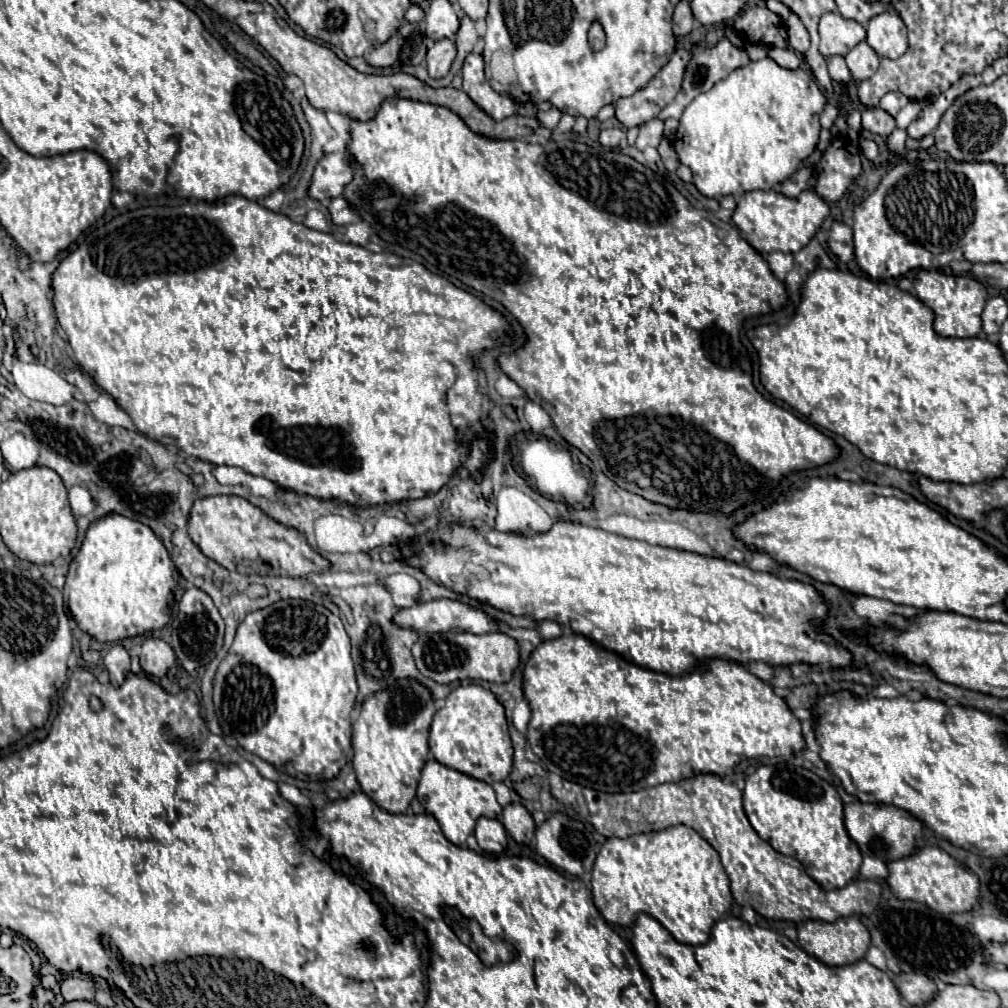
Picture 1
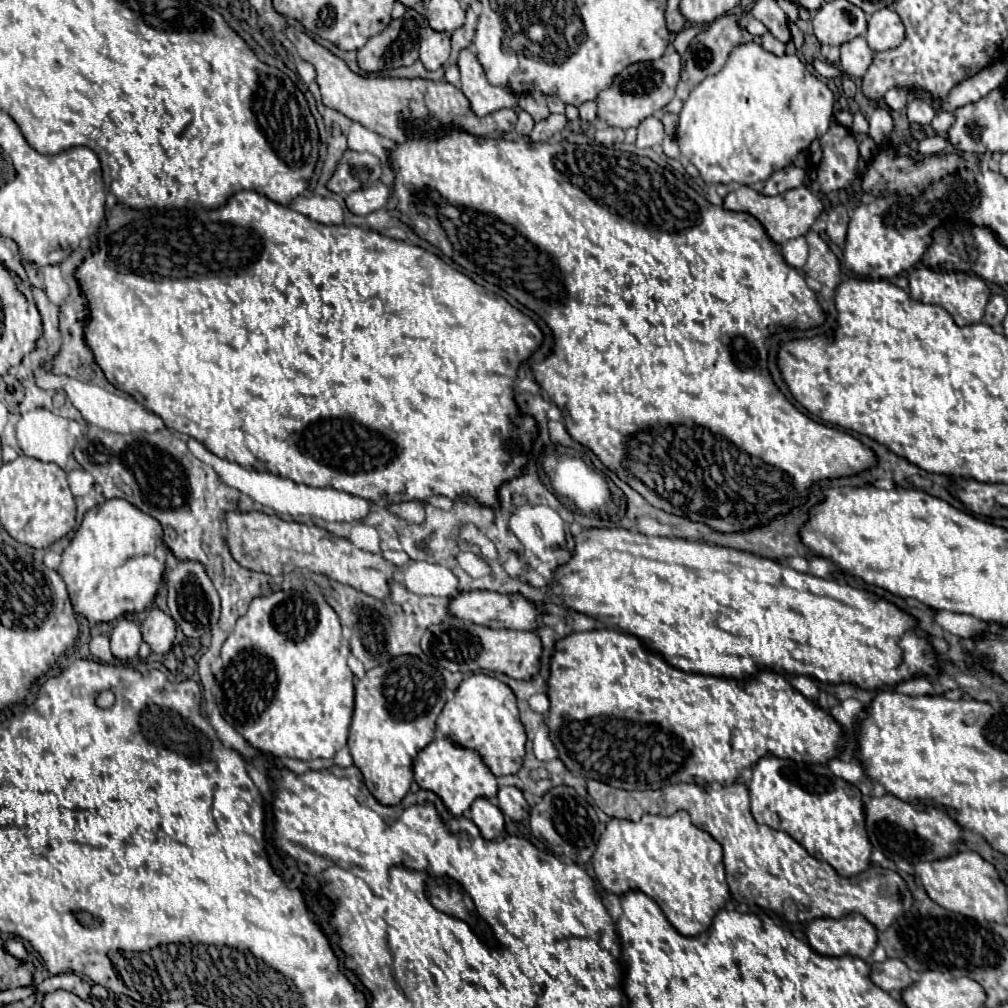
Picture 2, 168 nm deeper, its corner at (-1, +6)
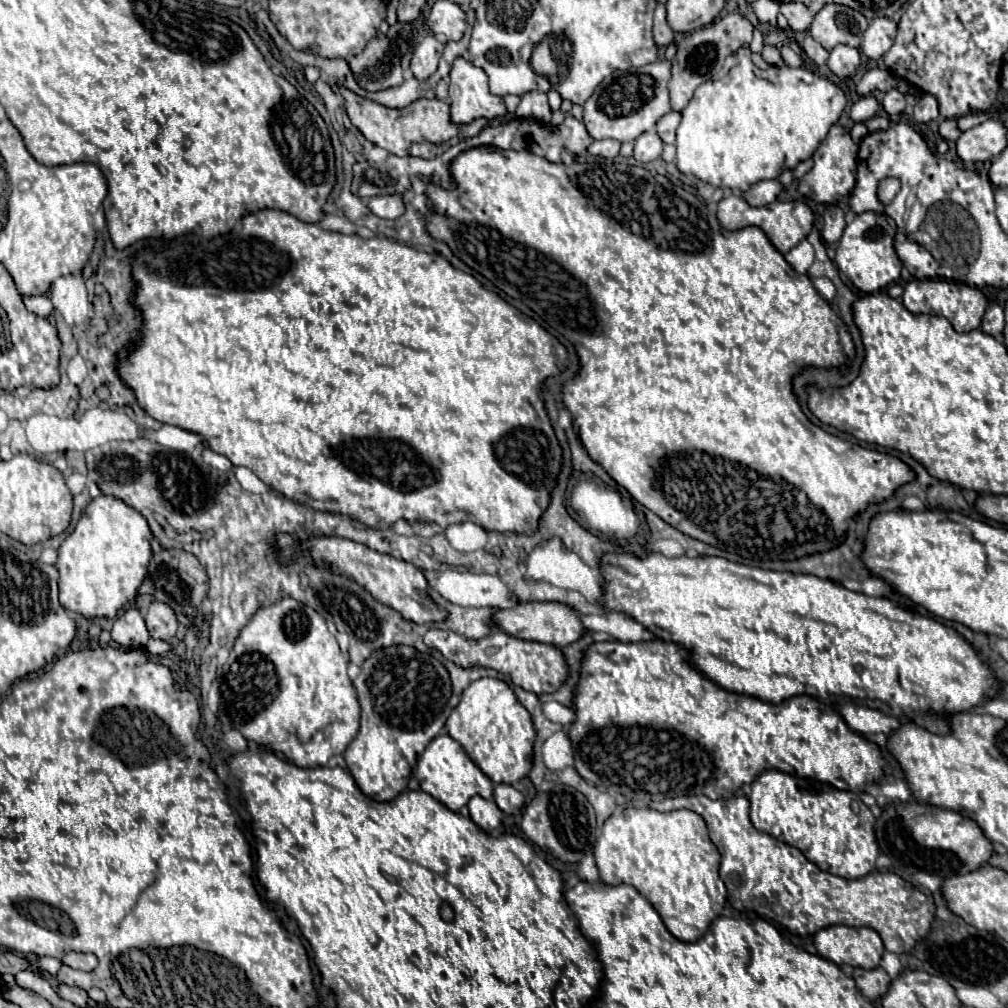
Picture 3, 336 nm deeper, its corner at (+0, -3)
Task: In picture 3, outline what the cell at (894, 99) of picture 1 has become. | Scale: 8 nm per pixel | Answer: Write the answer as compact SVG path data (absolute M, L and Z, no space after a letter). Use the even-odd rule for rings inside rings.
M891 89L885 93L885 99L883 99L883 107L885 111L891 115L891 117L897 117L903 113L905 109L905 95L897 89Z

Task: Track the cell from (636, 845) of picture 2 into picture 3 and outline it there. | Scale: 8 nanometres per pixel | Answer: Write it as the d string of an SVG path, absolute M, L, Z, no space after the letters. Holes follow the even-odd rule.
M647 807L619 811L605 821L603 835L597 839L593 853L601 881L607 885L633 885L655 907L665 927L681 941L691 943L705 935L711 921L719 917L725 907L727 891L719 877L721 855L707 835L705 821L693 811L679 809L671 813L659 813Z

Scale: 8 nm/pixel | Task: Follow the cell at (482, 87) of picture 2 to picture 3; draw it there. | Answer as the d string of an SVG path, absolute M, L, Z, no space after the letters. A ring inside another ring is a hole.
M457 57L449 75L449 99L453 123L471 123L473 119L493 119L505 115L505 101L489 91L487 75L471 61Z

